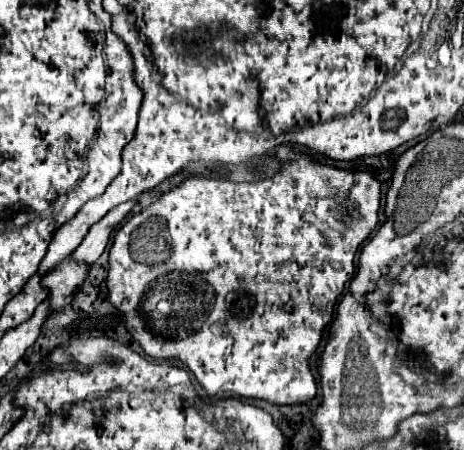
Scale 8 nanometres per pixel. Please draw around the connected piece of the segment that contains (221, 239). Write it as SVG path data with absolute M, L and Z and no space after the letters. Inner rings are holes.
M280 146L280 148L276 150L276 156L278 156L278 160L282 162L282 170L278 170L272 178L264 178L264 180L260 180L260 182L240 182L240 184L238 184L238 182L232 182L232 180L206 178L206 176L196 176L196 174L192 174L192 176L188 176L180 186L176 186L176 188L164 192L154 204L150 204L148 208L144 208L144 210L140 210L138 214L134 214L134 216L116 232L114 244L112 244L112 248L110 248L110 258L108 258L108 262L110 262L110 270L108 270L108 300L110 300L110 304L126 318L126 330L132 334L132 338L134 338L136 342L140 342L142 350L144 350L148 356L158 358L158 360L180 360L182 364L186 364L186 366L190 368L190 372L196 376L196 380L200 382L200 386L206 390L208 396L236 394L236 396L240 396L240 398L264 400L264 402L278 404L278 406L292 406L292 404L306 404L306 402L312 402L312 400L316 398L316 380L314 380L312 370L310 370L310 358L314 356L314 352L316 352L316 348L318 348L318 344L320 344L320 340L322 340L322 334L324 334L326 326L332 322L334 306L336 306L340 294L344 292L346 282L348 282L348 280L352 278L352 274L354 274L354 254L358 252L358 246L372 234L372 230L376 228L376 224L378 224L378 220L380 220L380 218L378 218L378 210L380 210L380 182L378 182L374 176L366 174L366 172L342 174L342 176L346 176L346 180L344 180L344 192L348 192L348 198L350 198L350 202L356 206L356 212L354 212L354 216L346 216L346 214L340 210L340 204L338 204L338 212L332 212L332 220L328 220L328 218L316 216L316 206L318 206L318 202L320 202L322 198L328 198L328 172L330 172L330 166L328 166L328 164L320 164L320 162L316 162L312 156L308 156L306 152L296 152L296 150L290 148L290 146ZM166 224L168 224L168 240L170 240L170 242L168 242L168 246L170 246L170 256L168 256L168 258L166 258Z

